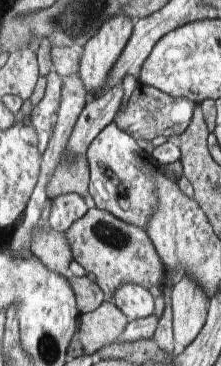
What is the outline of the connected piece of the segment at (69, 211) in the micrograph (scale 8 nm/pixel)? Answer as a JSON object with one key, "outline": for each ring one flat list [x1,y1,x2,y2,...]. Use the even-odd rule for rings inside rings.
{"outline":[[66,193,52,198,48,221,57,231,65,233,75,222,90,211,90,203,76,193]]}

